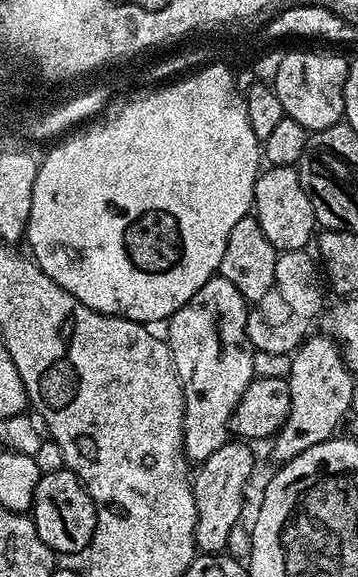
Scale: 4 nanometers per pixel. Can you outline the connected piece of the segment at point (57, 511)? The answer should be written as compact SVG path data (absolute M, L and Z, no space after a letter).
M65 467L40 475L38 487L34 487L30 516L42 543L46 543L46 547L50 547L53 553L83 554L94 535L96 505L87 487L80 482L80 476Z

